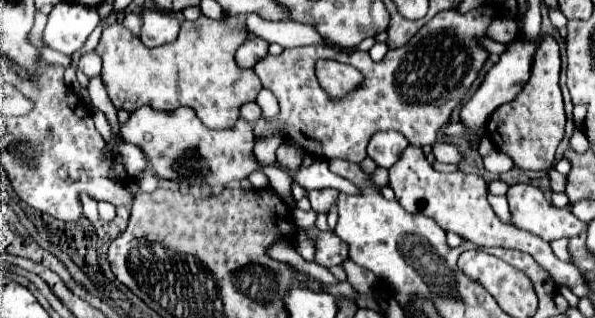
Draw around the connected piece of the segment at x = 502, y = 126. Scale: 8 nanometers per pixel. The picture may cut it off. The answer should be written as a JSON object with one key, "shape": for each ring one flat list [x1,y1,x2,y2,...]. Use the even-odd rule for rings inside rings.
{"shape":[[543,37,541,45,537,47,535,59,533,59,533,73,525,89,519,93,515,101,509,105,501,105,497,109,489,123,487,133,495,139,495,147,505,151,519,169,529,171,549,171,555,163,555,151,565,135,565,109,563,109,563,97,559,89,561,71,560,48,553,37]]}

